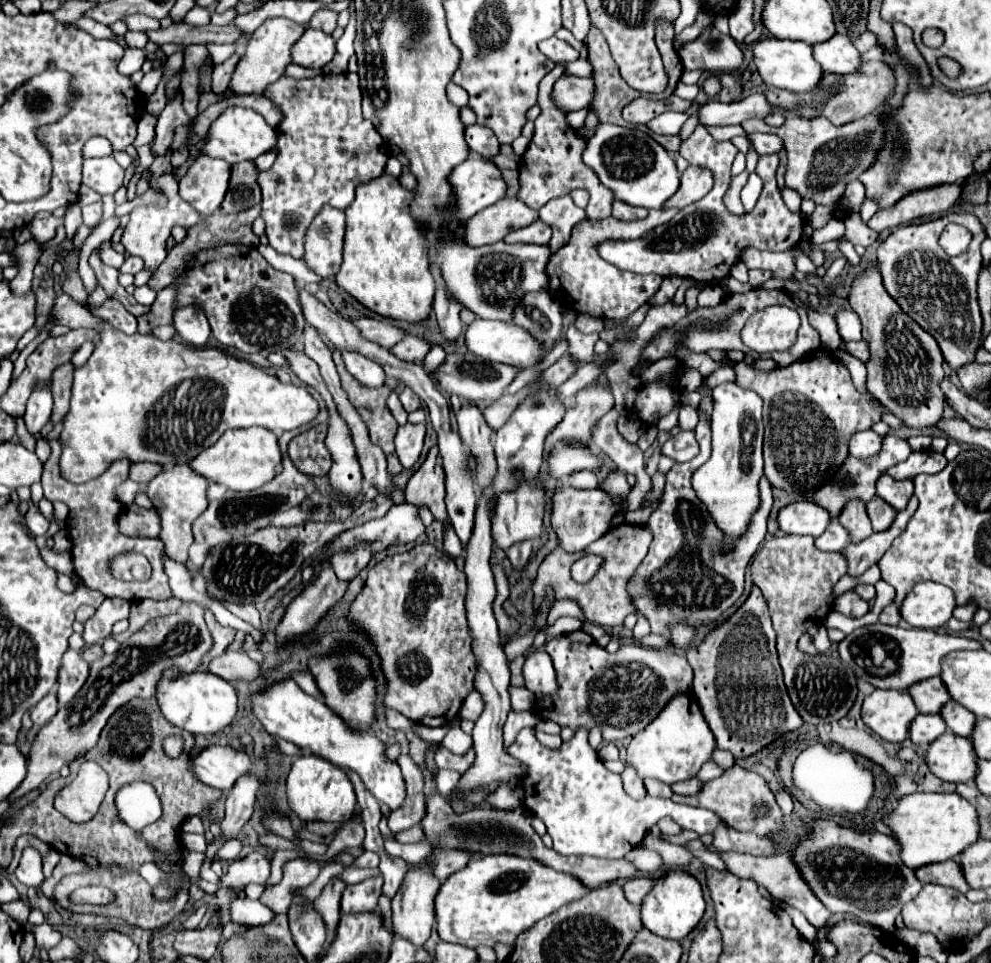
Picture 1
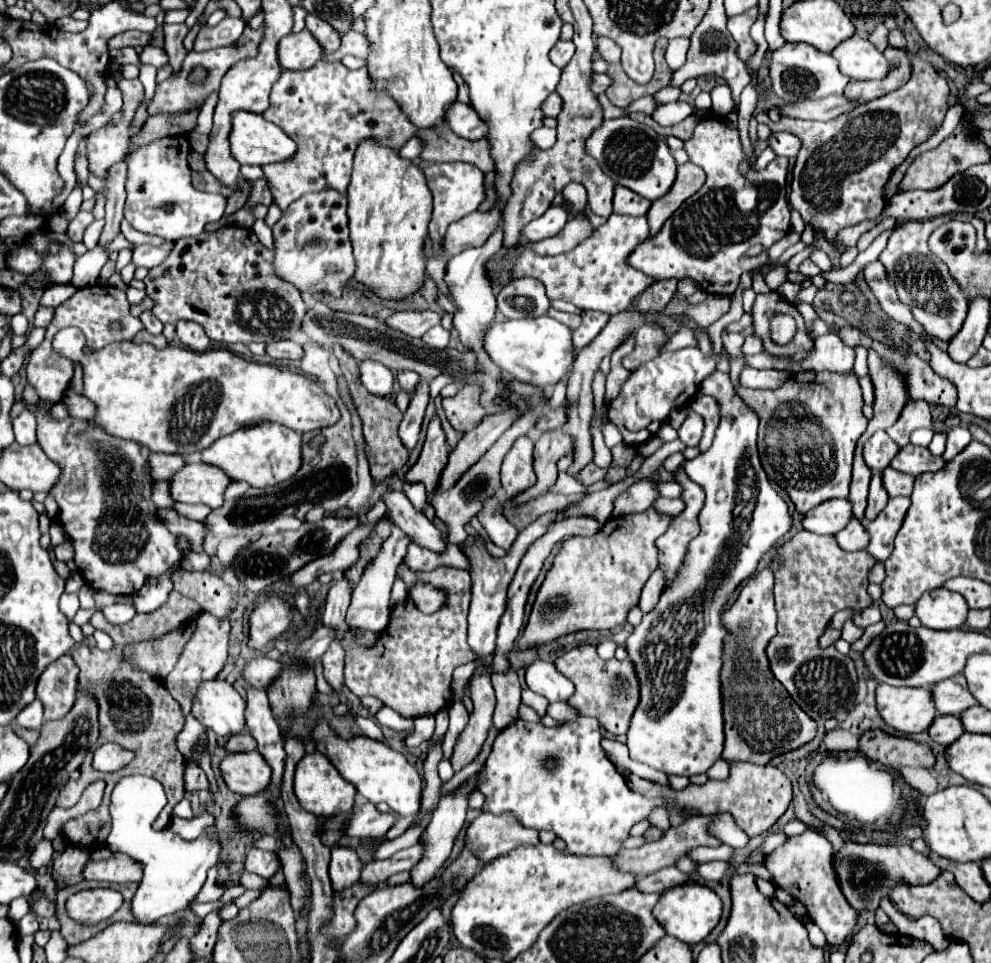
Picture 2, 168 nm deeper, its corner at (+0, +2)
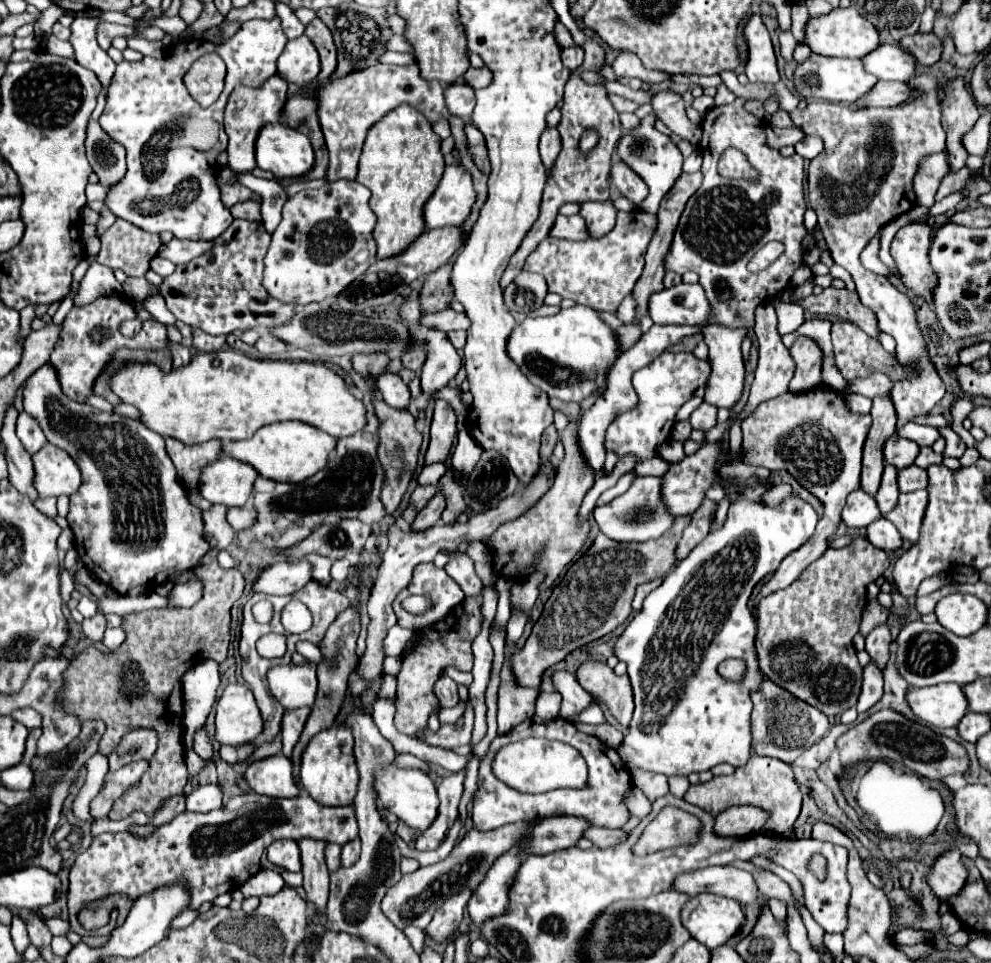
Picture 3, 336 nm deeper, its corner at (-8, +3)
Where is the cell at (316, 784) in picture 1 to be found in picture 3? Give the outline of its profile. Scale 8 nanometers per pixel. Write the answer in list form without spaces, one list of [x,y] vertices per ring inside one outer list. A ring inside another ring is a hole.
[[[345,722],[333,724],[331,728],[317,732],[309,740],[301,756],[301,784],[309,792],[309,796],[319,804],[327,804],[327,806],[351,804],[357,792],[359,776],[353,756],[353,734]]]

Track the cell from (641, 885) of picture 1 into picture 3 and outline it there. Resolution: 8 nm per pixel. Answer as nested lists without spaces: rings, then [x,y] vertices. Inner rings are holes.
[[[715,866],[691,872],[691,876],[679,876],[679,880],[675,882],[675,890],[689,896],[709,892],[737,900],[741,904],[753,904],[759,898],[759,888],[753,874],[735,866]]]

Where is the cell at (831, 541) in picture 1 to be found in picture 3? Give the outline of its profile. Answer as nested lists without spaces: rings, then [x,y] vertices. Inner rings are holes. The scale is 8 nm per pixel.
[[[881,518],[875,524],[871,524],[867,528],[867,538],[871,544],[875,544],[875,548],[881,548],[885,552],[891,552],[903,546],[903,538],[899,530],[887,518]]]

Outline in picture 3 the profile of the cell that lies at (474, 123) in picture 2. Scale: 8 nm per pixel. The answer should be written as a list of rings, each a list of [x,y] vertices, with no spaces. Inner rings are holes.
[[[457,82],[457,84],[449,84],[445,88],[445,104],[449,108],[451,114],[463,118],[465,122],[471,120],[471,112],[475,108],[475,96],[473,96],[473,88],[465,82]]]

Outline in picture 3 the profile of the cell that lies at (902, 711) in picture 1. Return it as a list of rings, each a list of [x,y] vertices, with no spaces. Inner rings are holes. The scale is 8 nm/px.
[[[937,684],[935,688],[909,688],[911,710],[933,728],[957,726],[967,714],[967,696],[959,684]]]

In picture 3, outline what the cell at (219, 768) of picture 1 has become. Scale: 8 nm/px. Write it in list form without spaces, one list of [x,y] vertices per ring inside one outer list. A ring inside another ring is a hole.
[[[283,754],[253,762],[247,768],[245,778],[257,794],[265,794],[271,798],[299,796],[299,784],[293,776],[293,762]]]

